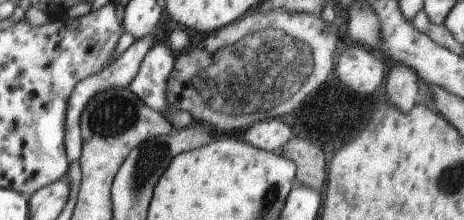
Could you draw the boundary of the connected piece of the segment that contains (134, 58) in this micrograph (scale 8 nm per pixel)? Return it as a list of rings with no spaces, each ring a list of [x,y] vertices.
[[[158,24],[156,31],[146,35],[145,37],[142,37],[141,39],[136,39],[112,64],[109,64],[98,74],[81,80],[74,87],[74,90],[72,91],[72,94],[69,98],[65,120],[65,151],[69,163],[74,160],[79,160],[82,155],[83,148],[80,119],[82,112],[84,112],[84,109],[87,107],[87,104],[90,102],[90,100],[92,100],[92,98],[94,98],[94,96],[100,94],[101,92],[114,89],[126,89],[132,80],[134,80],[136,74],[138,74],[141,62],[145,59],[149,48],[155,43],[156,39],[159,38],[161,32],[164,32],[163,26],[162,24]]]

